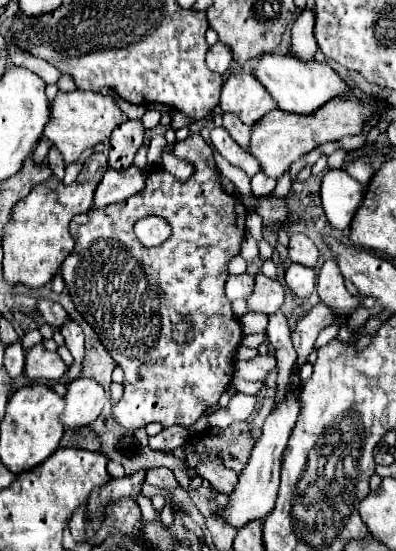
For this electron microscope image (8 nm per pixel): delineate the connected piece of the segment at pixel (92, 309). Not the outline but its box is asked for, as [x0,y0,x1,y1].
[62,134,246,430]

